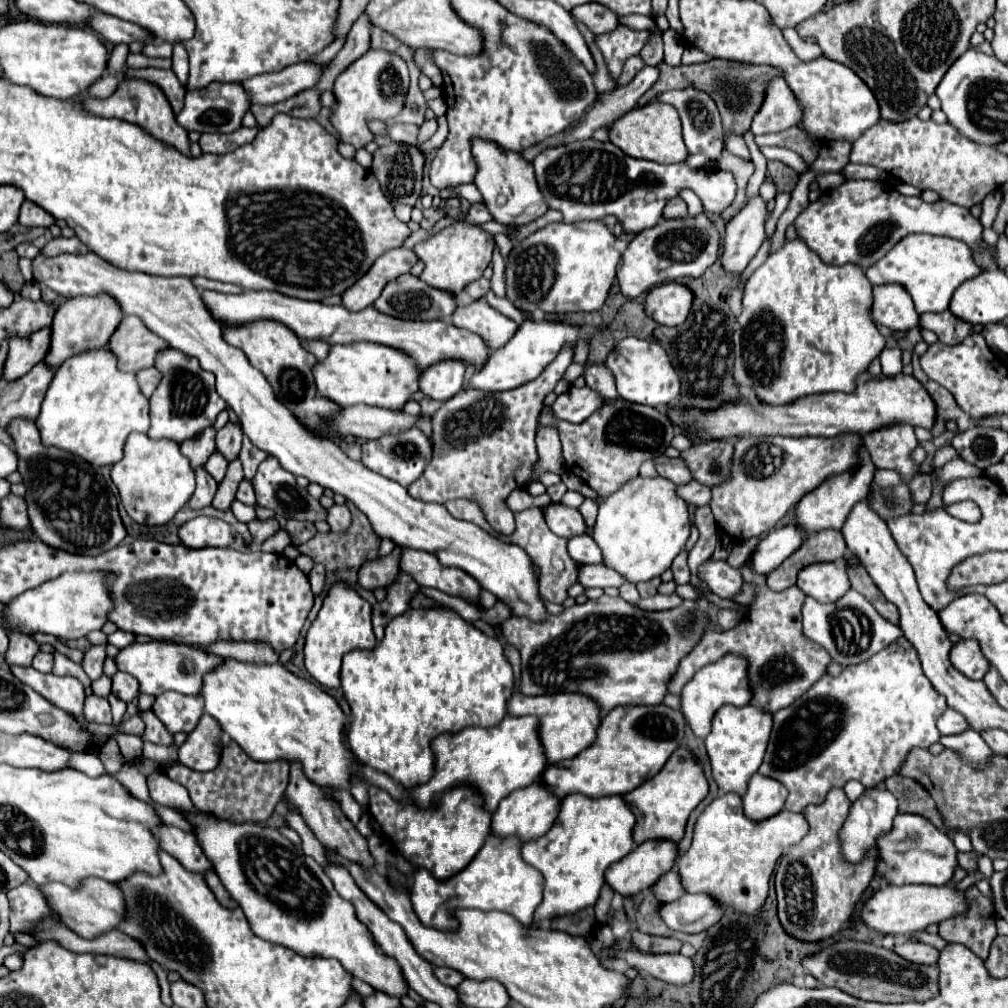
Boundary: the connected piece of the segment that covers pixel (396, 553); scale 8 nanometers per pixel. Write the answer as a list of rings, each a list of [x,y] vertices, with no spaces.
[[[396,546],[388,556],[364,562],[358,570],[358,584],[366,590],[374,590],[378,586],[386,588],[398,574],[400,558],[402,558],[402,546]]]

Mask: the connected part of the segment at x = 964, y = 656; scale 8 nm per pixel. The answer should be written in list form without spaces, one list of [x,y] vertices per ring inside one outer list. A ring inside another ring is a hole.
[[[974,640],[954,644],[950,650],[950,662],[958,672],[972,680],[980,680],[988,672],[988,660],[982,656],[980,646]]]

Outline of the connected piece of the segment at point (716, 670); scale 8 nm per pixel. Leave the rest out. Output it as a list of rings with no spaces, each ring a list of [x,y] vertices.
[[[724,656],[714,664],[708,664],[700,668],[690,682],[682,688],[680,694],[680,710],[684,714],[686,724],[692,728],[694,736],[704,738],[710,732],[712,716],[718,708],[732,704],[732,706],[746,706],[750,702],[750,688],[748,688],[748,676],[746,676],[746,660],[740,656]]]

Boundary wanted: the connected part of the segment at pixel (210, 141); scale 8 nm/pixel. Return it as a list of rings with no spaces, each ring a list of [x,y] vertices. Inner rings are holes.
[[[238,128],[238,132],[226,134],[226,136],[218,136],[218,134],[202,134],[200,136],[200,148],[202,152],[210,152],[210,154],[228,154],[234,152],[238,146],[244,146],[248,142],[252,142],[256,138],[258,128]]]

